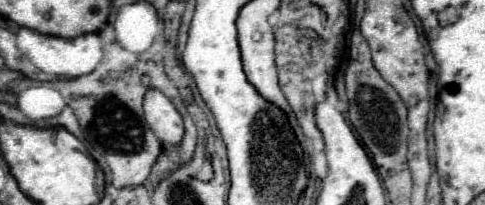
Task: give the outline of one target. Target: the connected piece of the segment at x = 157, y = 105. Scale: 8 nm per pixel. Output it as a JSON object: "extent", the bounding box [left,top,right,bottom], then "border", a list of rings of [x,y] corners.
{"extent":[144,90,184,146],"border":[[[148,90],[144,96],[144,116],[148,126],[164,144],[178,146],[184,136],[184,120],[174,104],[158,90]]]}

